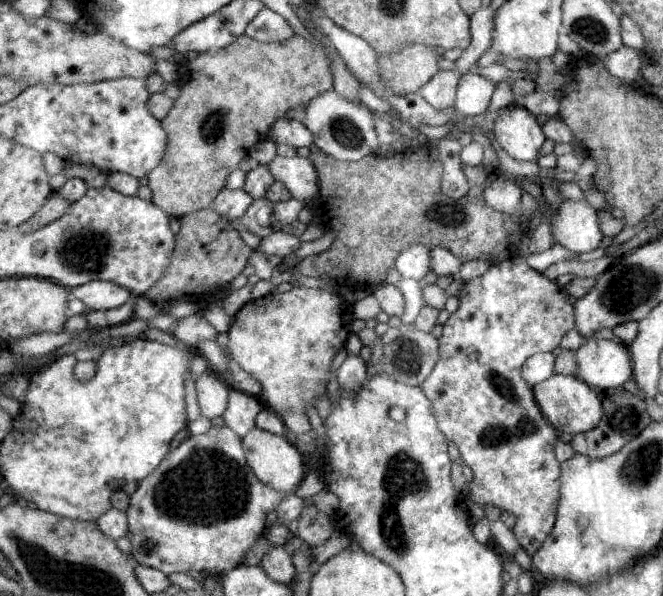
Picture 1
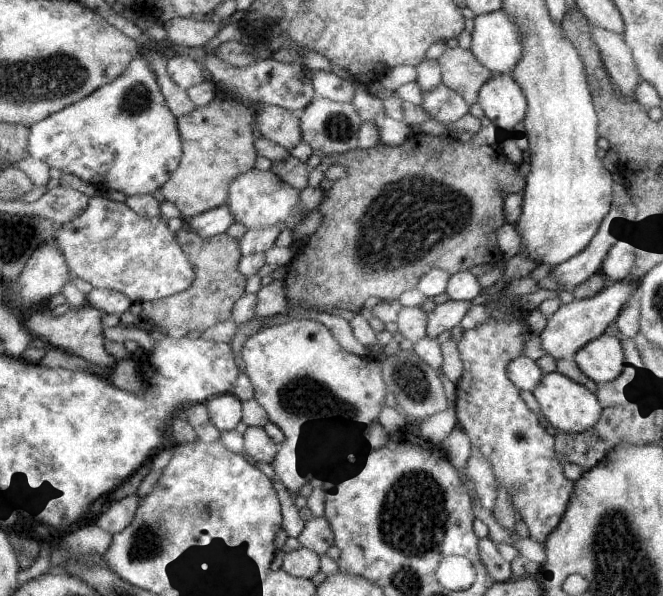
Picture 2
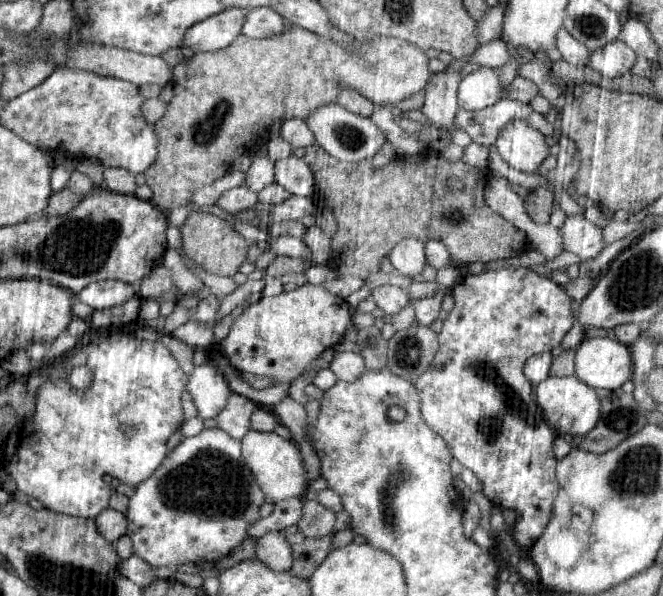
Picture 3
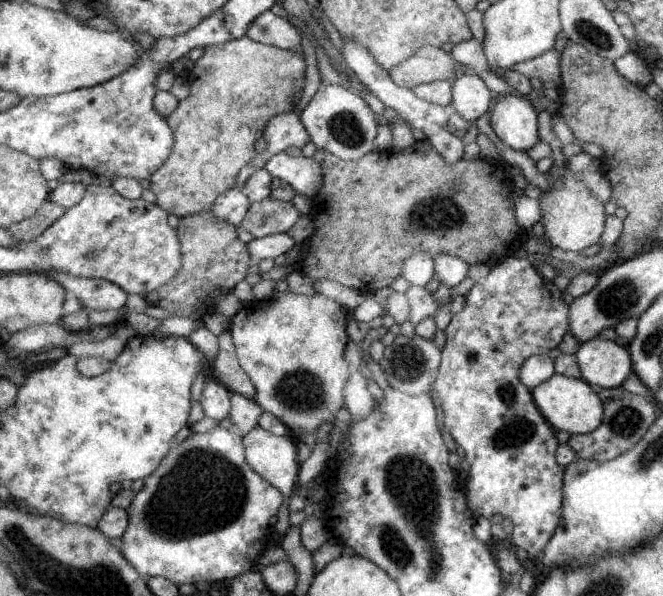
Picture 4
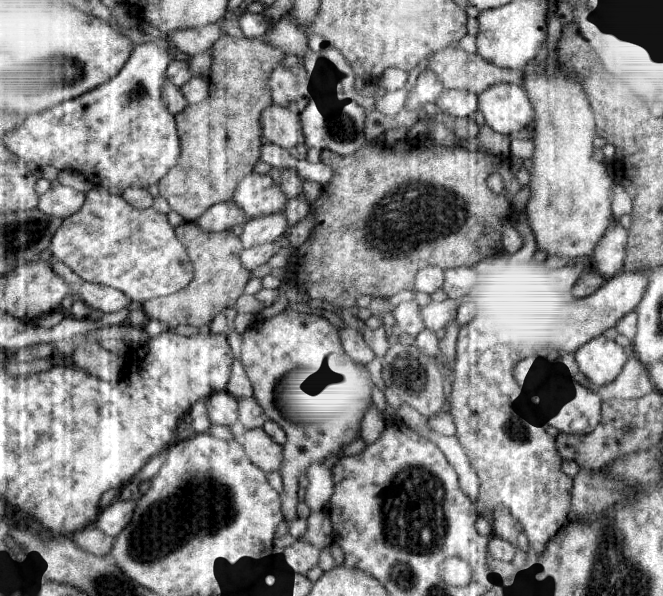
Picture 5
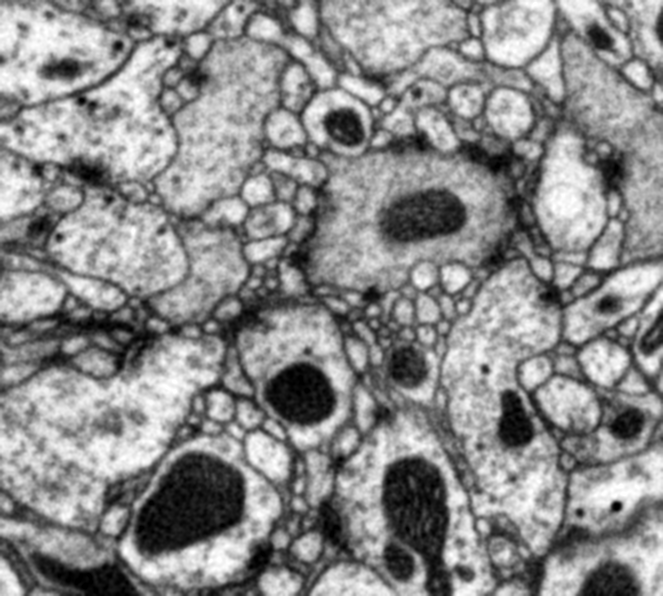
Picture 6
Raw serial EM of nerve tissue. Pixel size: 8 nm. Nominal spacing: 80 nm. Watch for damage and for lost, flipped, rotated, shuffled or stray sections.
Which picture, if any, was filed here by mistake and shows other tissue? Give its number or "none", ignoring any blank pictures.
none

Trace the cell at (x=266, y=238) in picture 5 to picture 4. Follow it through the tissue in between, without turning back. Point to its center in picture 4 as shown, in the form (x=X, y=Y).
(x=267, y=218)

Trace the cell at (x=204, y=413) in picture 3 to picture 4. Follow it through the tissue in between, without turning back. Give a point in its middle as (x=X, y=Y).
(x=217, y=402)

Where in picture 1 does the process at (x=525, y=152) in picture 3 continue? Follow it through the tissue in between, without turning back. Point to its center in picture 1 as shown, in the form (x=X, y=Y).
(x=518, y=132)

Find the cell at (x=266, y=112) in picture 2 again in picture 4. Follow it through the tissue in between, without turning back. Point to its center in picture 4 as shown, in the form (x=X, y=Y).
(x=286, y=131)

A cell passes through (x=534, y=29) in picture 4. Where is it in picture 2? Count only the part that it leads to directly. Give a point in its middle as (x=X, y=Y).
(x=497, y=43)

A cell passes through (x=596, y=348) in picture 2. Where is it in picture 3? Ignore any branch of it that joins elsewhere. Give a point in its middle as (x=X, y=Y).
(x=602, y=363)

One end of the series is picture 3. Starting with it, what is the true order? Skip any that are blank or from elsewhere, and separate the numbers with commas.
3, 1, 4, 6, 5, 2

